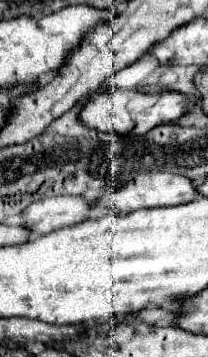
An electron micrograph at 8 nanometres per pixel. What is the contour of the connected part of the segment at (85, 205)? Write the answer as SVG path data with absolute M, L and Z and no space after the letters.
M61 195L31 203L23 215L27 217L25 227L35 235L45 235L55 229L63 229L81 223L93 215L93 201L81 195Z

